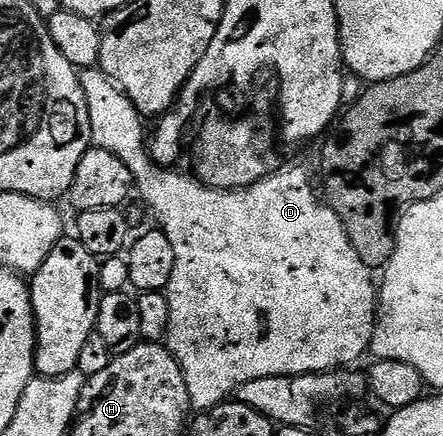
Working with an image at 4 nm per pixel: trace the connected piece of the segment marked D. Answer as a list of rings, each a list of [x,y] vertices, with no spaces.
[[[85,69],[80,72],[83,93],[87,97],[87,113],[91,113],[91,133],[93,143],[107,149],[107,153],[115,153],[121,157],[123,165],[131,169],[136,194],[143,195],[149,201],[149,207],[157,218],[156,226],[171,241],[175,249],[175,273],[171,273],[171,281],[167,288],[167,305],[171,309],[171,321],[167,325],[165,339],[173,356],[183,369],[183,377],[187,381],[189,405],[194,412],[210,411],[226,402],[247,381],[259,381],[263,377],[279,377],[280,375],[317,375],[320,371],[335,371],[348,368],[356,359],[361,359],[373,346],[373,334],[377,324],[377,304],[379,287],[375,282],[374,272],[357,255],[351,245],[347,229],[343,221],[313,192],[309,184],[309,175],[301,167],[278,169],[266,179],[260,179],[250,187],[234,187],[231,191],[220,191],[202,183],[192,174],[180,175],[177,169],[169,170],[161,167],[149,156],[146,120],[137,111],[137,106],[125,96],[125,92],[113,82],[110,75],[100,69]]]

